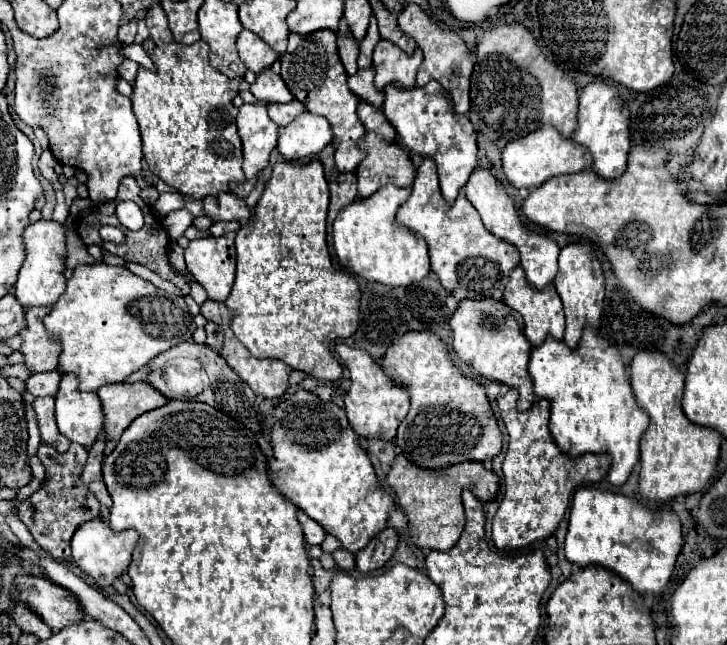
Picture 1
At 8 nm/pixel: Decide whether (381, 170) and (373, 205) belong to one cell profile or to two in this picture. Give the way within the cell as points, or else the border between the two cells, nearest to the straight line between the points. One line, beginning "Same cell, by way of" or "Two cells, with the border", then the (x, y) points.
Two cells, with the border (359, 198), (368, 198), (368, 196), (374, 194), (376, 190), (383, 188), (386, 184), (395, 184), (399, 187), (408, 187), (412, 185)

